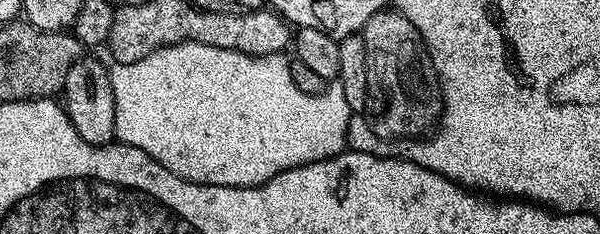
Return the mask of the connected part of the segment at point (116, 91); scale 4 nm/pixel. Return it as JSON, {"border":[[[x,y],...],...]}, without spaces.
{"border":[[[182,42],[172,46],[163,46],[157,52],[145,56],[137,64],[115,64],[110,67],[111,83],[113,84],[113,96],[115,97],[115,137],[122,145],[141,148],[157,164],[169,168],[178,178],[184,178],[197,184],[209,184],[210,186],[232,186],[233,188],[245,188],[246,186],[263,186],[273,176],[277,176],[286,170],[292,170],[305,164],[320,162],[331,158],[334,154],[342,154],[349,145],[359,152],[371,155],[386,155],[388,150],[386,141],[376,136],[366,117],[355,114],[345,104],[345,92],[338,88],[329,88],[317,96],[309,96],[293,84],[291,75],[291,62],[283,54],[267,54],[263,58],[256,58],[249,54],[242,54],[236,50],[225,48],[213,48],[209,44],[197,44],[196,42]]]}

